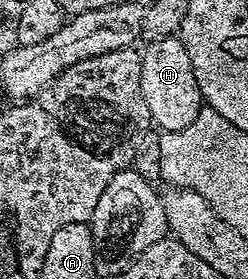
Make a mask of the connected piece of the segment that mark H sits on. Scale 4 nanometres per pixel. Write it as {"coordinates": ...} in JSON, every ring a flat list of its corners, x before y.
{"coordinates":[[179,36,159,37,151,40,143,50,142,77,147,106,153,124,163,132,181,133,198,118,204,107,202,88,194,68,194,60]]}

